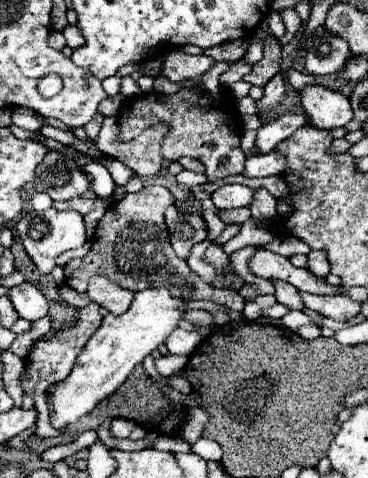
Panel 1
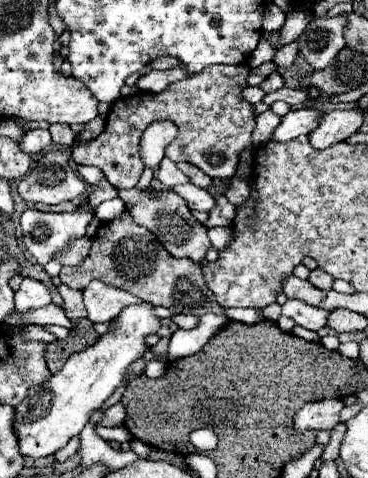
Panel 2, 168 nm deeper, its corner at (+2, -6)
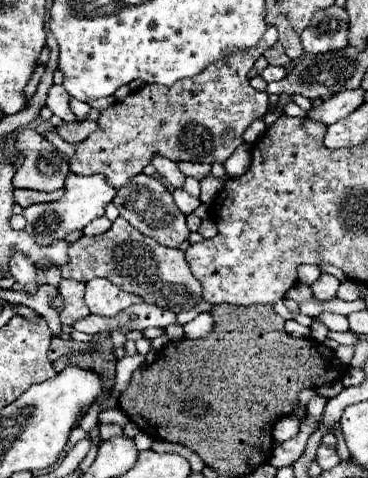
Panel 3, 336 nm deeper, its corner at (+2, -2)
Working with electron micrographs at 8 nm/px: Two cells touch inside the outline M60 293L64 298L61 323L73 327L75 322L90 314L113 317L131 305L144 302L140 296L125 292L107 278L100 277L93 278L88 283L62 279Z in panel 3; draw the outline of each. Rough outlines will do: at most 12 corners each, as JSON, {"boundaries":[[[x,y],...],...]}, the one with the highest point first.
{"boundaries":[[[107,278],[86,283],[91,314],[116,316],[144,302]],[[62,279],[64,308],[61,323],[75,322],[91,314],[84,300],[86,283]]]}

